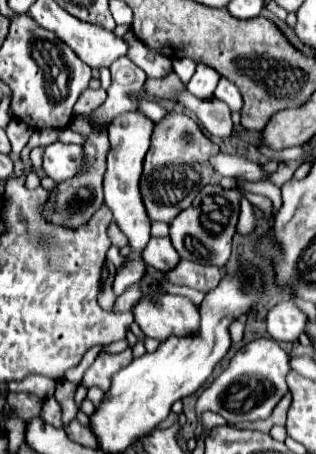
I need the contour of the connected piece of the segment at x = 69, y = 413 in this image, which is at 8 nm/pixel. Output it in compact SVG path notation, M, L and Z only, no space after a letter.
M59 381L57 383L55 397L57 397L57 403L63 409L63 423L69 423L69 419L75 419L75 415L77 415L75 391L77 391L77 387L73 383L69 383L69 381Z

